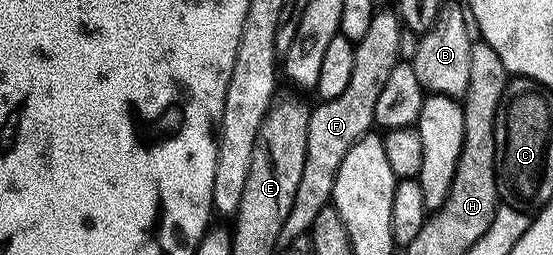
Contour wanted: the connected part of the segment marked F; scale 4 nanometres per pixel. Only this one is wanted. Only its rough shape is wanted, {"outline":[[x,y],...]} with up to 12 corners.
{"outline":[[395,38],[355,46],[346,93],[308,124],[290,225],[332,203],[347,154],[376,125]]}

